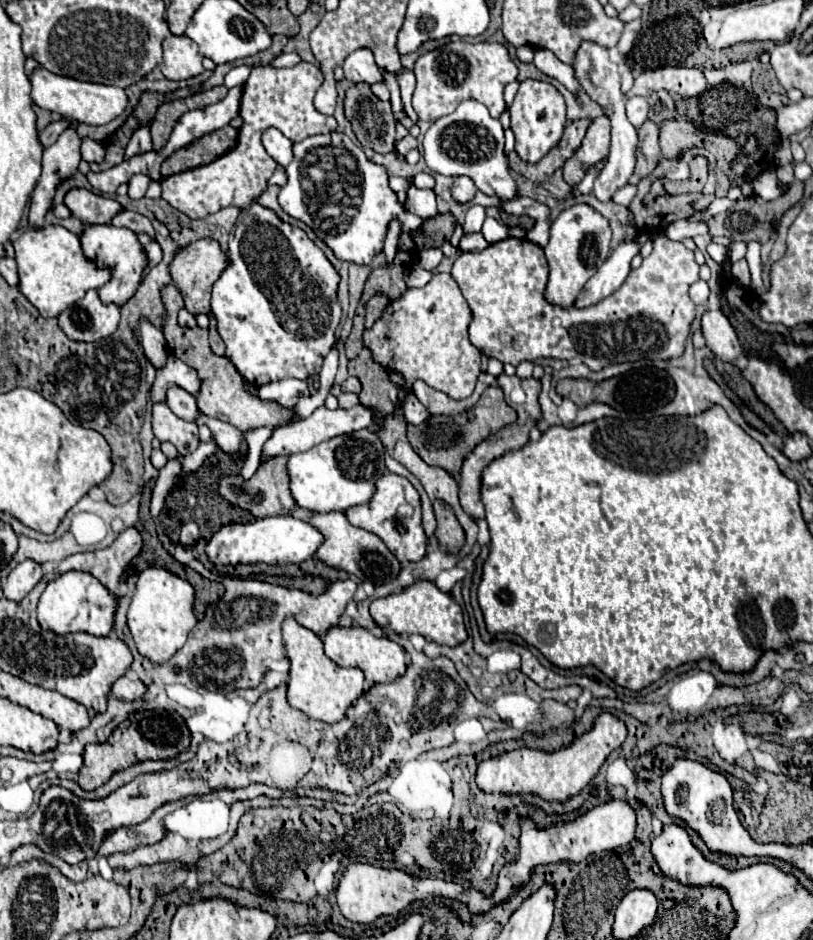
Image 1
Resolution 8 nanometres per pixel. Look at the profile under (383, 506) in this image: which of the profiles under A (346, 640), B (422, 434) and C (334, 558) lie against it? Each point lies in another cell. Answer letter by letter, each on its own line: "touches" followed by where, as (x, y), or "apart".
A: apart
B: apart
C: touches (374, 534)

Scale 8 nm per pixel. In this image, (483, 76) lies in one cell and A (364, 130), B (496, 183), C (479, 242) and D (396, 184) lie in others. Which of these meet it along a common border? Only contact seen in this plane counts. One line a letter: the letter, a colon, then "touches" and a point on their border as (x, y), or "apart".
A: apart
B: touches (467, 100)
C: apart
D: apart

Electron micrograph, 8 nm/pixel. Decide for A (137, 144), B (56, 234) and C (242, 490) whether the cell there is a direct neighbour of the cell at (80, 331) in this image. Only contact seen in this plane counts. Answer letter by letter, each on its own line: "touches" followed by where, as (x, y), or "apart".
A: apart
B: touches (77, 300)
C: apart

